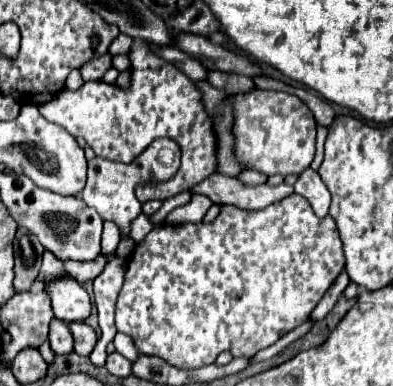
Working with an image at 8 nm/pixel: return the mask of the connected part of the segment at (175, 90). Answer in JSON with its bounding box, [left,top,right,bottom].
[39,40,215,202]

